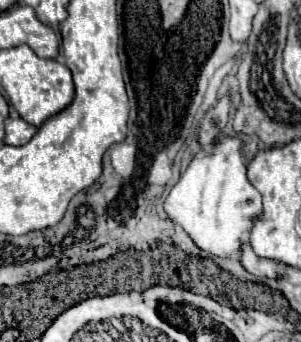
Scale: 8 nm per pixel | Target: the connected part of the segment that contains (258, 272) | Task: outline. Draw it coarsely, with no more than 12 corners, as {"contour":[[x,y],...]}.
{"contour":[[242,244],[242,266],[260,278],[278,280],[280,266]]}

